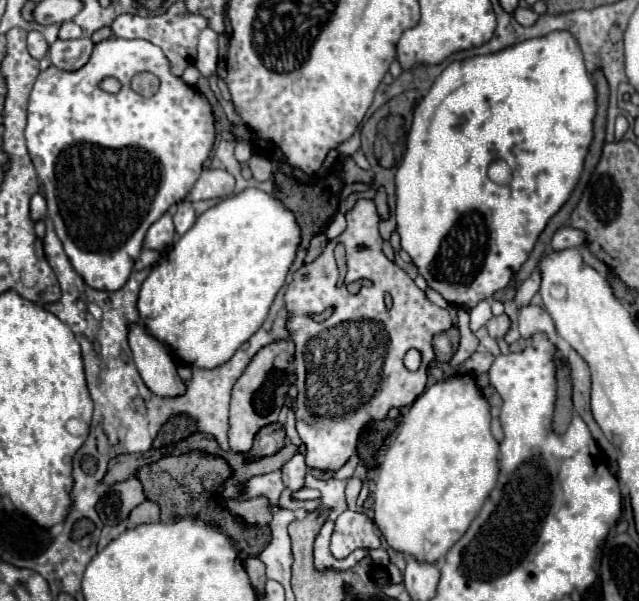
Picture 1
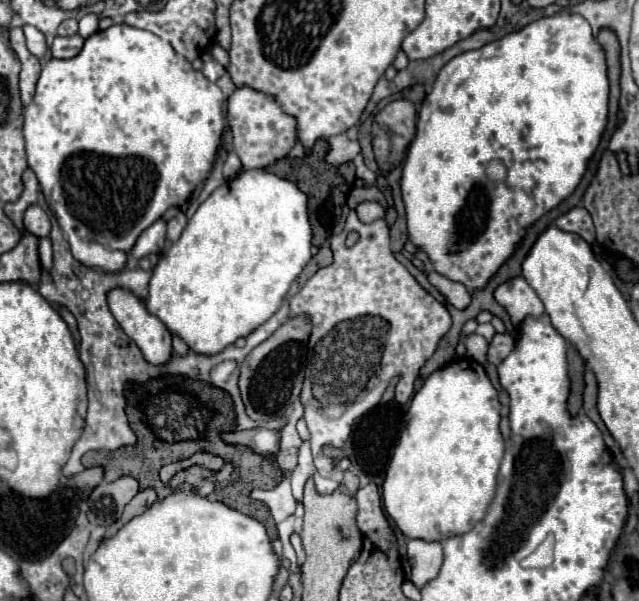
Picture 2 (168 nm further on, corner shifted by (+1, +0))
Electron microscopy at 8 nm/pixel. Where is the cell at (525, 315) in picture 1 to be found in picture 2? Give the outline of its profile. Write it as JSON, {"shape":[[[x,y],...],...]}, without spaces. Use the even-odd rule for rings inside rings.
{"shape":[[[521,276],[501,284],[495,290],[495,300],[507,310],[513,326],[521,326],[527,316],[539,318],[545,314],[543,302],[535,294],[535,290],[527,284],[527,280]]]}

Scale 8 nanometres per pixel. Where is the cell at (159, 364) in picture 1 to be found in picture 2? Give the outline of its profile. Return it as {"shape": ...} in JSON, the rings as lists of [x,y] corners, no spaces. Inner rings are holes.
{"shape":[[[115,288],[107,294],[107,302],[111,308],[111,314],[115,316],[115,320],[119,322],[119,326],[123,328],[123,332],[139,346],[139,350],[143,352],[143,358],[149,364],[167,364],[171,360],[173,348],[171,348],[171,332],[165,328],[165,324],[147,312],[145,304],[141,298],[137,298],[135,294],[123,290],[123,288]]]}

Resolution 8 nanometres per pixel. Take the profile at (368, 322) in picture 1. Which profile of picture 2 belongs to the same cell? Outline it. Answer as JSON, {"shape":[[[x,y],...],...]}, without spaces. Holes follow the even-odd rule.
{"shape":[[[355,210],[349,212],[345,230],[337,236],[331,236],[333,248],[333,264],[319,268],[305,286],[291,298],[289,308],[295,316],[307,316],[313,324],[309,336],[309,350],[317,352],[317,372],[307,372],[301,390],[301,404],[305,408],[305,422],[311,432],[311,452],[315,460],[315,468],[321,476],[335,476],[333,462],[323,454],[323,446],[341,448],[351,434],[351,428],[359,416],[369,412],[381,402],[383,392],[389,384],[395,384],[395,402],[407,404],[415,392],[415,380],[419,378],[421,366],[433,356],[437,342],[451,328],[451,316],[443,304],[439,304],[429,292],[421,288],[421,284],[407,272],[403,264],[399,264],[389,248],[389,228],[385,220],[375,220],[371,224],[363,224]],[[349,232],[357,232],[359,240],[355,246],[345,248],[345,236]]]}

